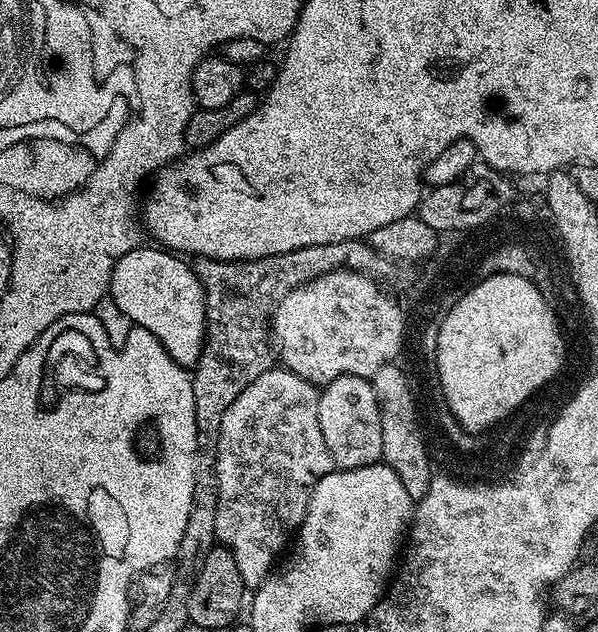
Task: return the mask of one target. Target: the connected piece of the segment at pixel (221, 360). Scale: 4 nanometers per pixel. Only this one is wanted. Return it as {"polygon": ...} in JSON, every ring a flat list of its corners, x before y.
{"polygon":[[360,240,344,241,343,243,331,243,330,245,316,245,315,247,303,247,302,249,292,249,290,253,280,253,279,255,271,255,263,259,255,259,254,261,210,261,201,259,196,262,195,268,197,277,201,281,201,286,205,292,205,346,201,349,201,358,197,360,195,368,192,370,193,394,195,395,195,427,197,428,197,474,195,475,195,495,191,499,191,515,187,515,187,527,183,531,183,539,181,546,175,558,175,576,173,581,177,585,193,585,193,580,197,578,197,571,201,568,209,550,214,548,217,541,217,532,215,531,215,511,219,507,219,495,217,494,217,444,219,443,219,427,223,423,223,415,227,411,227,407,231,407,231,403,235,403,235,399,239,399,239,395,247,388,252,381,259,375,263,375,263,371,274,368,275,365,275,346,271,340,271,318,273,316,273,307,287,296,292,289,300,285,306,285,311,279,315,279,324,273,330,273,332,269,345,267,352,262,353,265,361,265,367,260,368,244,362,243]]}

